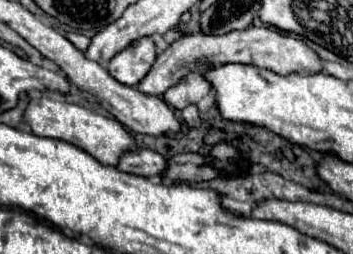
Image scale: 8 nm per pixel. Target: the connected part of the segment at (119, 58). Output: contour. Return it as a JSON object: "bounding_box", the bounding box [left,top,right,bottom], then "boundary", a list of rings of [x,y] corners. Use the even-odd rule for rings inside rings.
{"bounding_box":[107,36,157,86],"boundary":[[[145,36],[141,40],[135,40],[127,48],[123,48],[121,52],[117,52],[113,56],[113,60],[109,62],[107,70],[121,84],[135,86],[151,70],[155,58],[157,58],[155,42],[149,36]]]}

